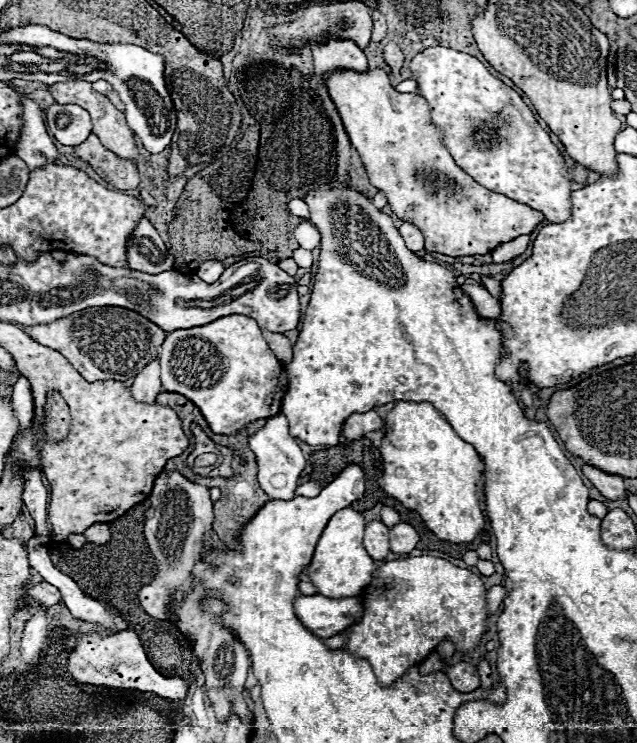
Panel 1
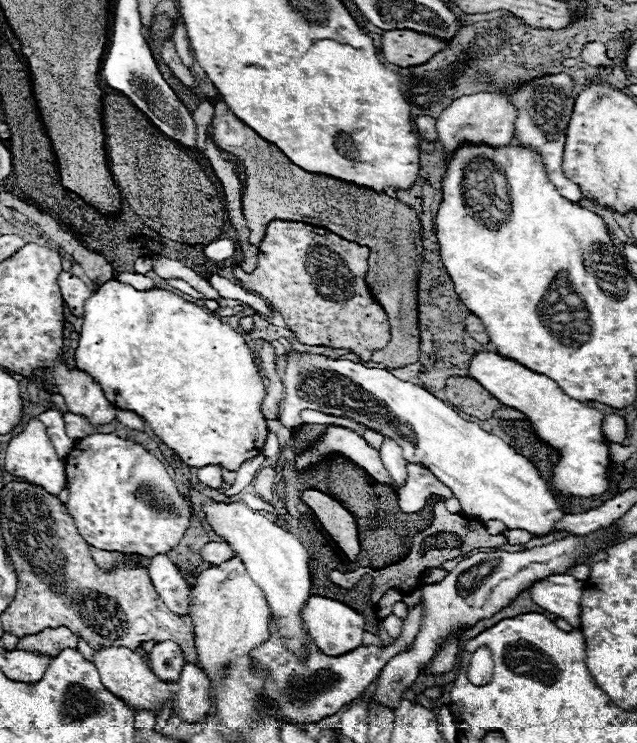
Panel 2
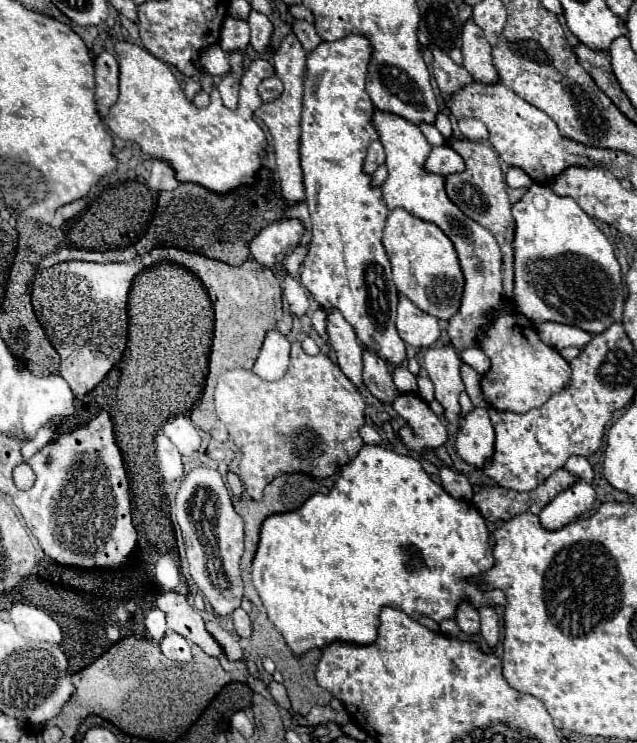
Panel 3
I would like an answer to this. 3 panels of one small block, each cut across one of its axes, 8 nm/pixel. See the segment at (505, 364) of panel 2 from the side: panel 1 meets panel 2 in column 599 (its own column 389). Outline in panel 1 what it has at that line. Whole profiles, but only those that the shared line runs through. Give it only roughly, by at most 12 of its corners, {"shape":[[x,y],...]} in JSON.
{"shape":[[430,402],[384,418],[378,484],[440,540],[484,528],[484,460]]}

